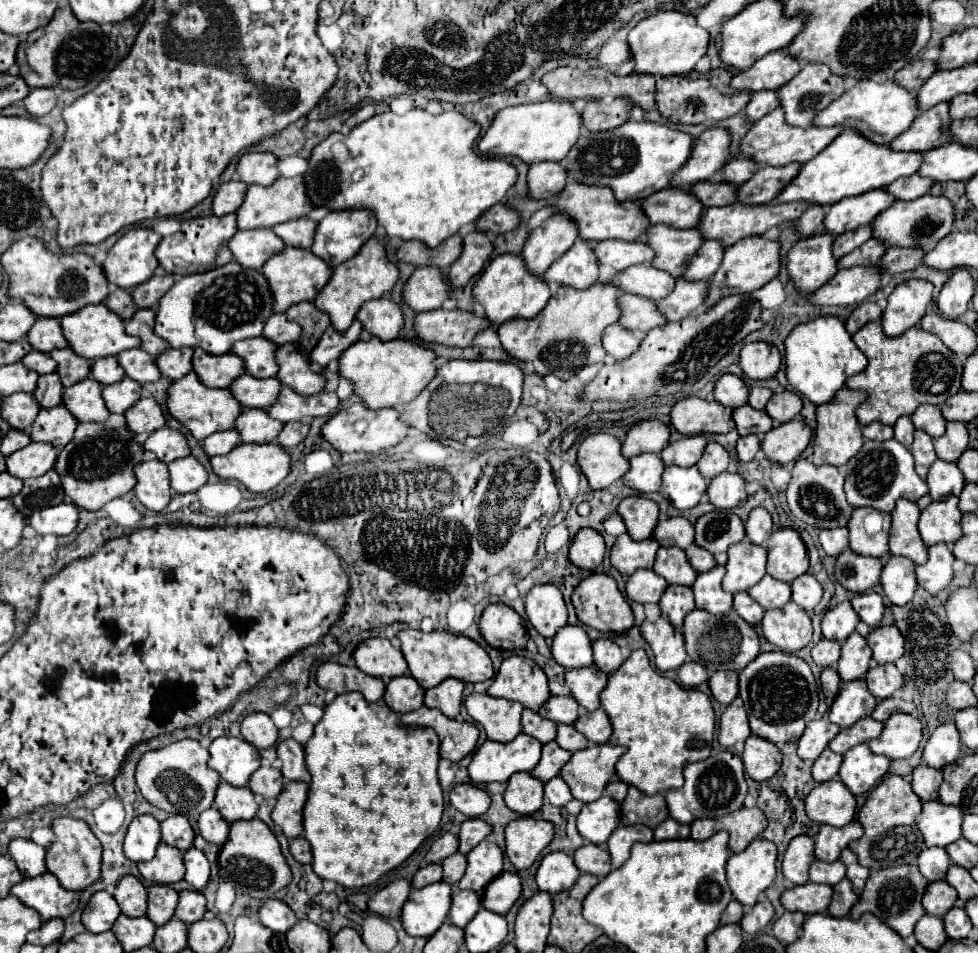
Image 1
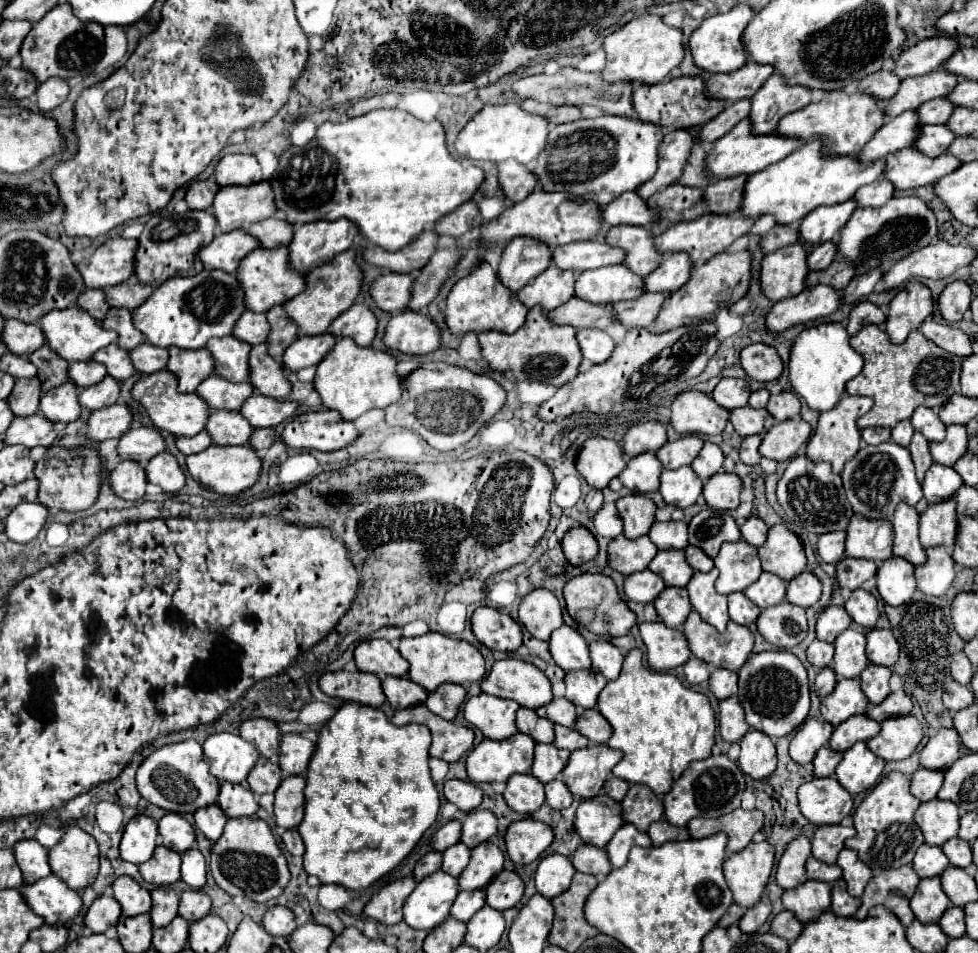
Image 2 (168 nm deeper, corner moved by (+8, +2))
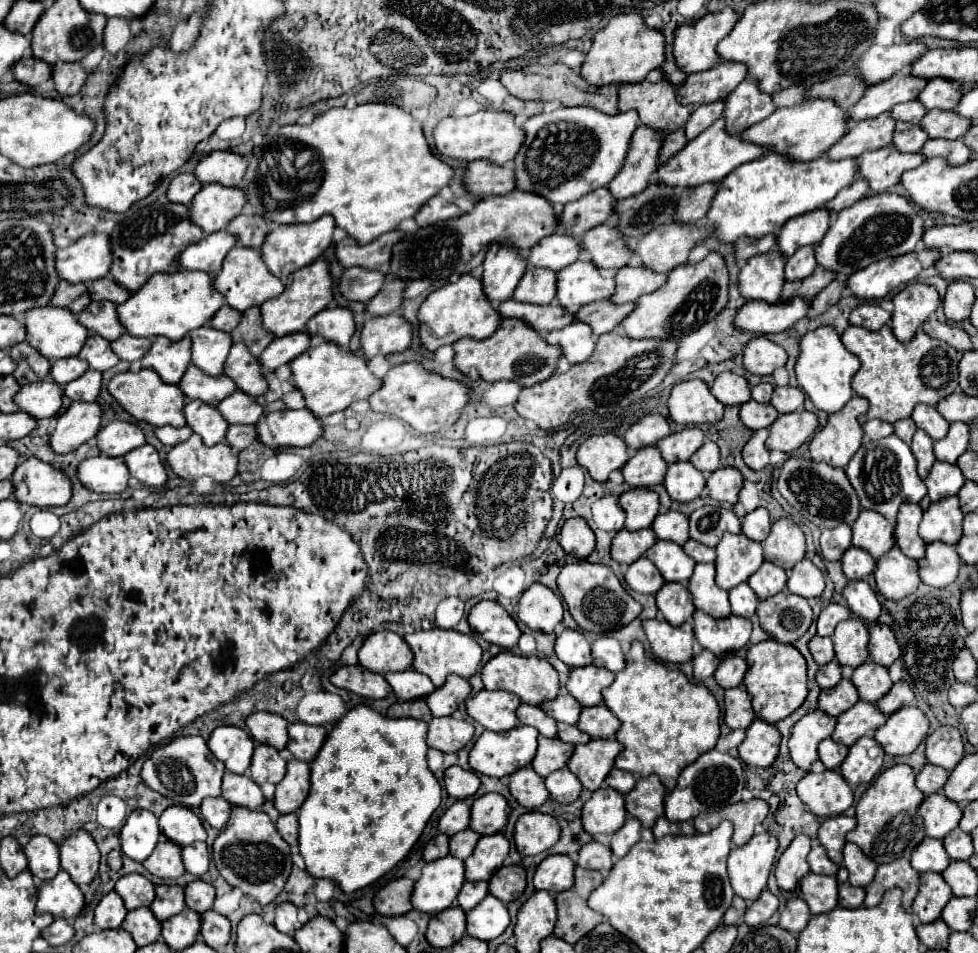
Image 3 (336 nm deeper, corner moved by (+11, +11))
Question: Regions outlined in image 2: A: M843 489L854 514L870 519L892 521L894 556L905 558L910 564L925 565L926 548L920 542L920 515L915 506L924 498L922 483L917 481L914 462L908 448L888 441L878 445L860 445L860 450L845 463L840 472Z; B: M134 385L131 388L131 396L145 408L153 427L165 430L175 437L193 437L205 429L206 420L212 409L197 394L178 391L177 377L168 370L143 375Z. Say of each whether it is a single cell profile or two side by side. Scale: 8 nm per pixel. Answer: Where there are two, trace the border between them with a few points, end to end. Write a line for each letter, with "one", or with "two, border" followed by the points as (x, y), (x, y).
A: two, border (913, 507), (901, 501), (892, 513), (892, 520)
B: one

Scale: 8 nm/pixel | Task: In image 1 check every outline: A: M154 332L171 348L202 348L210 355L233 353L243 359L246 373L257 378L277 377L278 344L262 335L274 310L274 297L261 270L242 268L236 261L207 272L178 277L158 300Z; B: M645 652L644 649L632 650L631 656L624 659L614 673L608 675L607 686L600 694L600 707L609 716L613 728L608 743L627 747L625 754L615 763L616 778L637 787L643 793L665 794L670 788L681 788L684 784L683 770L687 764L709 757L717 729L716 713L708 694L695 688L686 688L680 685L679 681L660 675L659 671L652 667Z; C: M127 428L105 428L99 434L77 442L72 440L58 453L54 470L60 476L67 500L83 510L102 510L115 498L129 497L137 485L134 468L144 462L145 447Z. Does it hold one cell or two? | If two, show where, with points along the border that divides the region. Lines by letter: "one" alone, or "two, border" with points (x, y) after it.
A: two, border (262, 335), (239, 340), (230, 349), (231, 352)
B: one
C: one

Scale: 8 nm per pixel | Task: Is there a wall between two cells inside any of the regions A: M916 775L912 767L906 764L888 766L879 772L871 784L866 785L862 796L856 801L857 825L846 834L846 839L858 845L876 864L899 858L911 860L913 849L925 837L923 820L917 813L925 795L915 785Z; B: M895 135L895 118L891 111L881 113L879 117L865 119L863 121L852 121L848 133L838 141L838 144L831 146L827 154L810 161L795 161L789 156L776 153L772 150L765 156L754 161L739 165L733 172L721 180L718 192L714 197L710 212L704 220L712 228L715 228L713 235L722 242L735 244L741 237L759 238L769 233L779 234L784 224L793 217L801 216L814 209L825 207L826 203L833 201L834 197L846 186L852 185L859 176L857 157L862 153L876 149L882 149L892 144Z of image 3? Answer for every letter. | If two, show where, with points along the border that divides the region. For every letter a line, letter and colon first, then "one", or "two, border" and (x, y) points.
A: one
B: two, border (826, 156), (833, 160), (846, 157), (853, 157), (855, 159)

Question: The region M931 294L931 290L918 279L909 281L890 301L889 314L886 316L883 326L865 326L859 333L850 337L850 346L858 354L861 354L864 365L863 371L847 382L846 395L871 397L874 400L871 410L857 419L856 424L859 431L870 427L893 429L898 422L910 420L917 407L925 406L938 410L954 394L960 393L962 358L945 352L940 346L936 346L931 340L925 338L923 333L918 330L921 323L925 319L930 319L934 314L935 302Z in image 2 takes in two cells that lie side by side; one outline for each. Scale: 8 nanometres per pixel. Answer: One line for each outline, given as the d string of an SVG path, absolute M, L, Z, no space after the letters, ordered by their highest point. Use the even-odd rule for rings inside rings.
M914 279L902 286L890 301L883 329L893 344L905 342L910 332L932 317L935 302L931 294L925 284Z
M868 325L850 337L850 346L861 354L863 371L846 384L846 395L871 397L873 407L857 419L860 430L870 427L893 429L898 422L910 420L919 406L940 409L954 394L960 393L962 358L945 352L920 330L909 333L906 341L893 344L883 326Z

